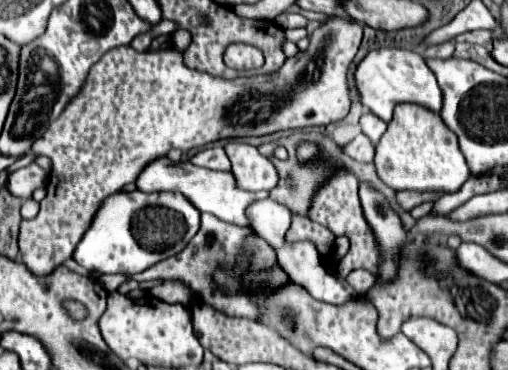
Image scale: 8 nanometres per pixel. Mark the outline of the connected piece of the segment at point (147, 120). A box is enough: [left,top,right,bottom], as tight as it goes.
[20,16,362,274]

